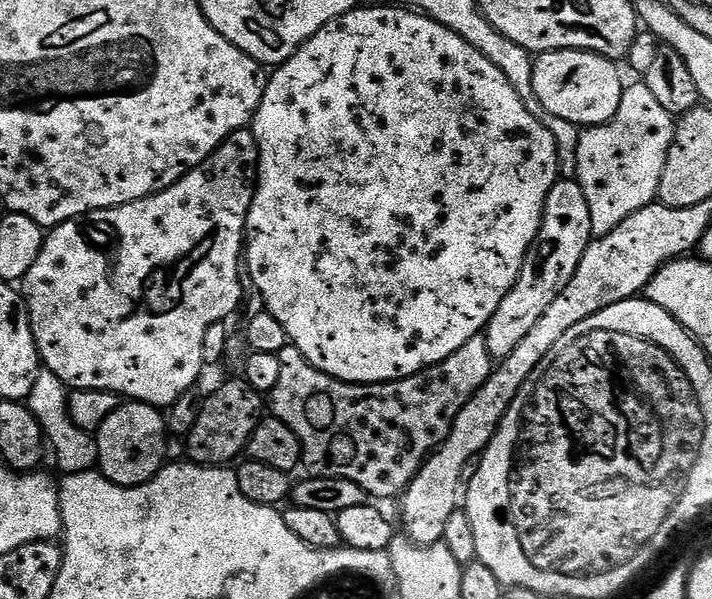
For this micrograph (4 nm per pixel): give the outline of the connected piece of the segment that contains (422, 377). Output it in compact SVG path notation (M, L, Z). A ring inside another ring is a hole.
M483 335L470 338L466 346L450 354L450 358L441 364L386 384L348 384L345 380L335 380L309 364L308 359L291 346L283 348L278 355L282 374L278 386L274 386L270 394L270 412L275 419L294 430L304 451L302 464L305 469L308 467L307 475L349 480L377 501L399 497L407 489L409 482L419 474L426 457L435 452L450 434L454 418L458 418L462 406L474 398L476 391L490 378L494 367Z

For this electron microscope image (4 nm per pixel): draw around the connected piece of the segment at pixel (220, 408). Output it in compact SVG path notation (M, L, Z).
M243 378L228 381L205 399L198 420L191 422L186 432L186 456L191 463L209 466L228 466L239 452L247 449L254 430L266 416L266 400Z

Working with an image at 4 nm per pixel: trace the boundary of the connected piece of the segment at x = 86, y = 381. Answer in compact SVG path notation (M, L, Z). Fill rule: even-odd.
M251 127L238 130L206 158L194 170L190 170L181 180L174 182L166 190L153 196L142 198L138 202L130 202L126 206L107 208L97 212L87 212L73 220L67 220L51 229L45 235L42 254L38 254L38 262L30 266L30 274L22 281L22 295L28 305L28 317L32 323L32 333L36 349L40 355L40 363L47 371L52 372L69 390L102 390L113 392L115 396L128 402L150 404L161 410L171 409L184 395L191 393L196 387L196 379L200 371L206 368L204 363L204 343L206 330L210 326L227 321L228 315L240 304L240 299L246 296L246 291L240 284L242 271L242 253L246 248L246 233L244 227L248 221L248 211L256 193L256 168L260 165L258 142L254 138Z

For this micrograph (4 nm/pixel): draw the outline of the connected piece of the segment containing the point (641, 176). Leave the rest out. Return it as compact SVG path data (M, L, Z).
M637 82L625 87L615 118L581 131L576 177L590 206L595 237L605 236L630 214L657 199L662 171L676 133L675 121L675 117L659 105L647 84Z

